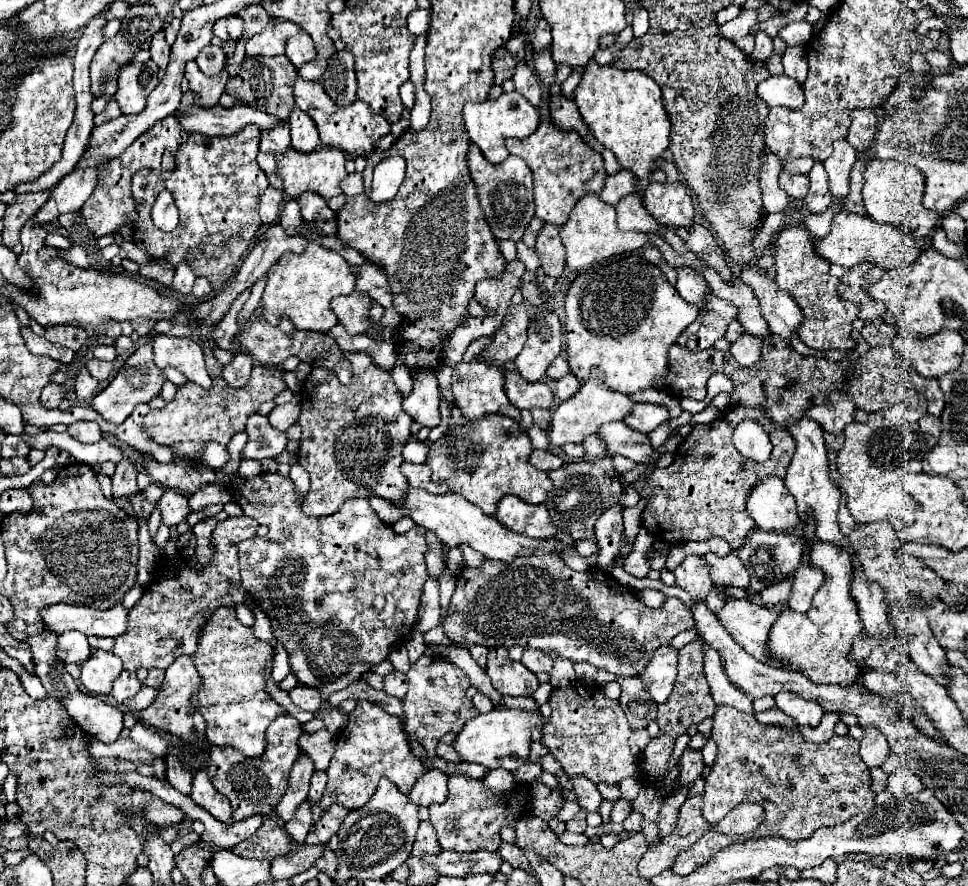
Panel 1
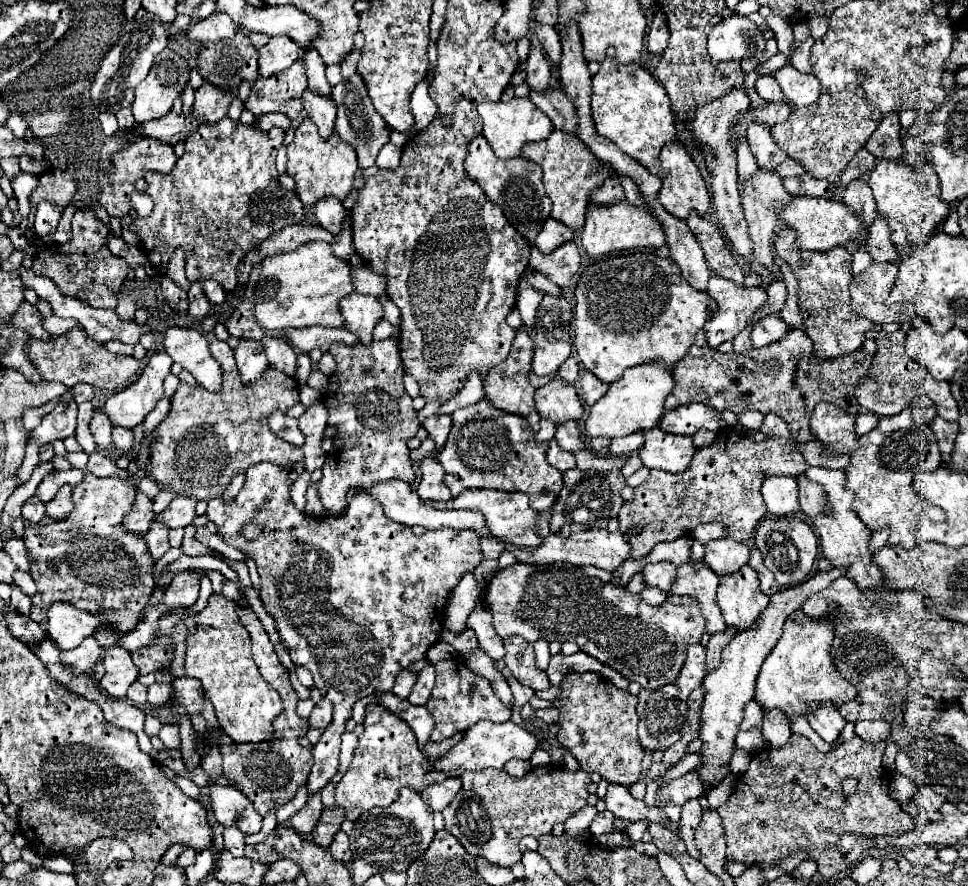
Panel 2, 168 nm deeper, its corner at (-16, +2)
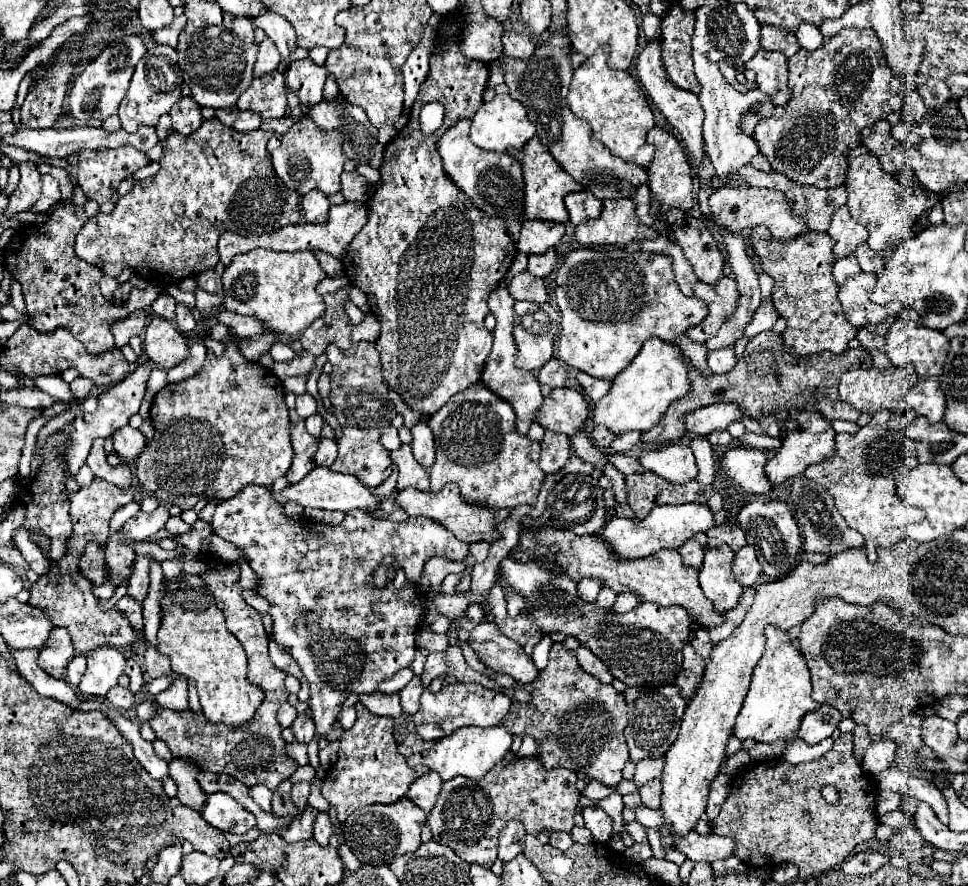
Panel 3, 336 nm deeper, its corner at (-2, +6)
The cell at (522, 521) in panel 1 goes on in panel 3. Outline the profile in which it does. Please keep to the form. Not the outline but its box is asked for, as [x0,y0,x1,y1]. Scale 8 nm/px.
[396,485,498,543]

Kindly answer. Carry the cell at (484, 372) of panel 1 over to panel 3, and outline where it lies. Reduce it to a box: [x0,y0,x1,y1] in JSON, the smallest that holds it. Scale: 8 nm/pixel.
[482,283,542,435]

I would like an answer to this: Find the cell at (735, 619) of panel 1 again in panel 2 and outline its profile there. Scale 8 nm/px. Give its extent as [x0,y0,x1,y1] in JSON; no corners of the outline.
[718,565,770,631]

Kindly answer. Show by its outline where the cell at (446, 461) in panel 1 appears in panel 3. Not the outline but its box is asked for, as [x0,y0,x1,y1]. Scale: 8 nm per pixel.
[430,381,544,509]

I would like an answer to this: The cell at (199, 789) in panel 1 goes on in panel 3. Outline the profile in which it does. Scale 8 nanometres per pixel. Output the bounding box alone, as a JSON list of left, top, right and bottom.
[202,793,256,835]

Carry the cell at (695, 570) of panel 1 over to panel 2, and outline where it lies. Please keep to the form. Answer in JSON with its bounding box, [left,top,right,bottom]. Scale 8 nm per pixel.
[704,539,750,577]

